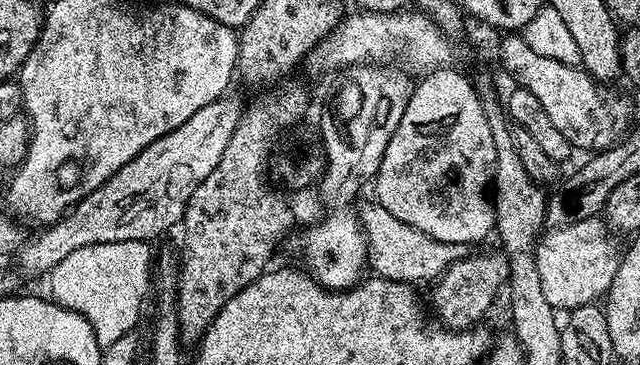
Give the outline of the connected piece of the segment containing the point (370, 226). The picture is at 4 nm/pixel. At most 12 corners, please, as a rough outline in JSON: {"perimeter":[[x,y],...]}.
{"perimeter":[[376,201],[360,207],[377,278],[436,281],[463,244],[436,241]]}

